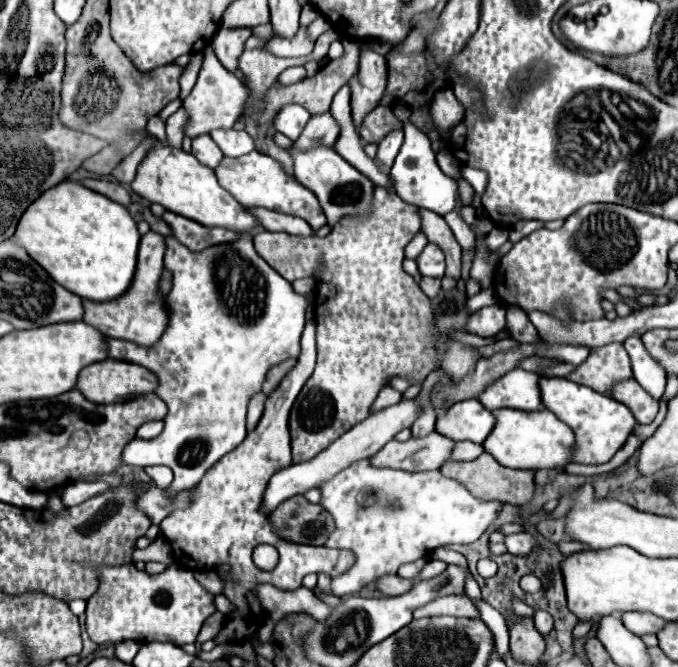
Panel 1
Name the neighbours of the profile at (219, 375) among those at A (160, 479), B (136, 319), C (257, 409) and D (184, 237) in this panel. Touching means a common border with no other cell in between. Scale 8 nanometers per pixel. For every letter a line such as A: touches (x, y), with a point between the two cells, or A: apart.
A: touches (162, 465)
B: touches (158, 340)
C: touches (247, 409)
D: touches (205, 247)

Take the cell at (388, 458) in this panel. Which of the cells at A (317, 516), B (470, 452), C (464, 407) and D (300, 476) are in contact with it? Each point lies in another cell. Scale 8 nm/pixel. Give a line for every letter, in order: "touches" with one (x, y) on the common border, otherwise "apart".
A: apart
B: touches (451, 451)
C: touches (445, 435)
D: touches (382, 446)

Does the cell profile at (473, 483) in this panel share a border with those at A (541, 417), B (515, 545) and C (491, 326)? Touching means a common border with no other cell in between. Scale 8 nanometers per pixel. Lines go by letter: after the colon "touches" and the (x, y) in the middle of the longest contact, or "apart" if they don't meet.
A: touches (507, 466)
B: apart
C: apart

